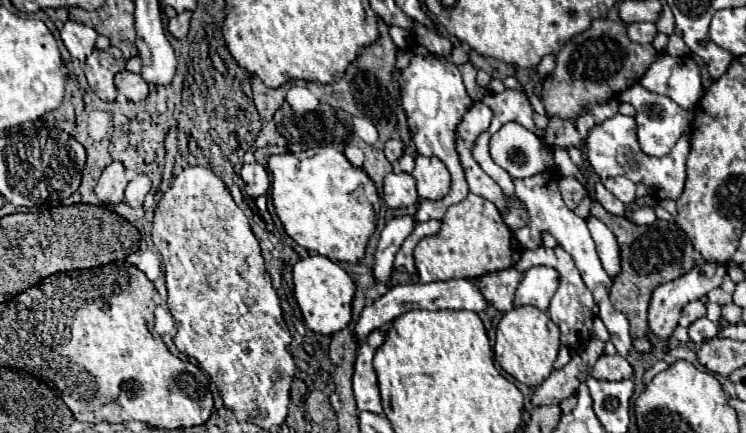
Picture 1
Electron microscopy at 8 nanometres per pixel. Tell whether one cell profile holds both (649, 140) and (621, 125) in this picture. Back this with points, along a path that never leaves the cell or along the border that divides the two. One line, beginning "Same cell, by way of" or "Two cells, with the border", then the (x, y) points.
Two cells, with the border (634, 117), (639, 146), (647, 156), (663, 157), (668, 155), (677, 143), (677, 140), (685, 132), (690, 131)

